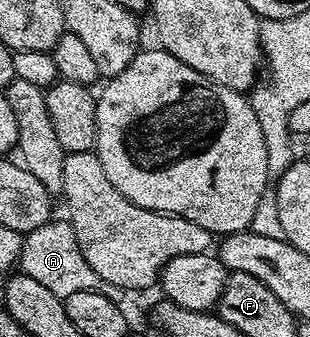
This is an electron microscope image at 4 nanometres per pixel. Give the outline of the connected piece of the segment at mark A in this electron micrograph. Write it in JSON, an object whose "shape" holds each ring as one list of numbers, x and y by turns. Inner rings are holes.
{"shape":[[50,219,49,223,39,226,39,230,31,230,24,237,24,244,19,261,19,268,24,275,35,278,51,294,62,298,80,292,103,294,103,298,117,300,119,290,111,282,99,278,91,266,87,266,87,258,83,258,83,250,79,250,79,242,75,238,75,230,68,219]]}

